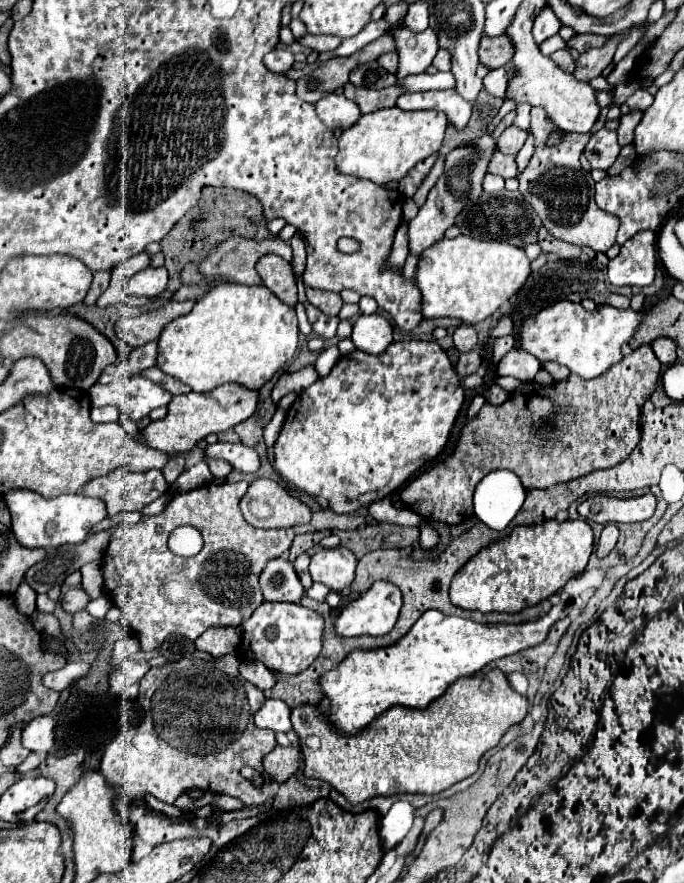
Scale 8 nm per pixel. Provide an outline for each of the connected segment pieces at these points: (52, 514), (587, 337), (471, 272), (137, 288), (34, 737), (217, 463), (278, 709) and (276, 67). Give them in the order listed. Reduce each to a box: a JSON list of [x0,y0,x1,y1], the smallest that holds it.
[[5,489,107,547],[519,301,645,379],[415,235,531,325],[127,269,167,297],[23,715,55,753],[205,457,231,479],[255,699,291,731],[265,49,293,73]]

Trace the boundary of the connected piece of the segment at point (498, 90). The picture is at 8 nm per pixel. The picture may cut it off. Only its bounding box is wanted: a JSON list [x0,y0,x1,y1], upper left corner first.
[483,67,507,97]

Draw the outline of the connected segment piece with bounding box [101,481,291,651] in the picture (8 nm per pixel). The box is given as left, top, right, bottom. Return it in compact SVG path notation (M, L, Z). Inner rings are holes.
M211 481L197 489L175 493L159 515L141 517L137 523L119 523L115 527L113 539L101 561L105 591L121 611L121 625L137 635L143 651L157 649L171 633L185 635L193 641L209 627L241 625L253 613L253 609L263 603L259 575L269 559L281 557L281 553L291 547L291 539L287 537L285 529L255 529L247 525L239 509L239 501L245 491L245 481ZM179 525L193 525L201 531L205 545L197 555L177 557L169 551L167 537Z

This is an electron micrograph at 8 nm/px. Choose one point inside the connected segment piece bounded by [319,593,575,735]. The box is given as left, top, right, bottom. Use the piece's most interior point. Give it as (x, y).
(440, 648)

